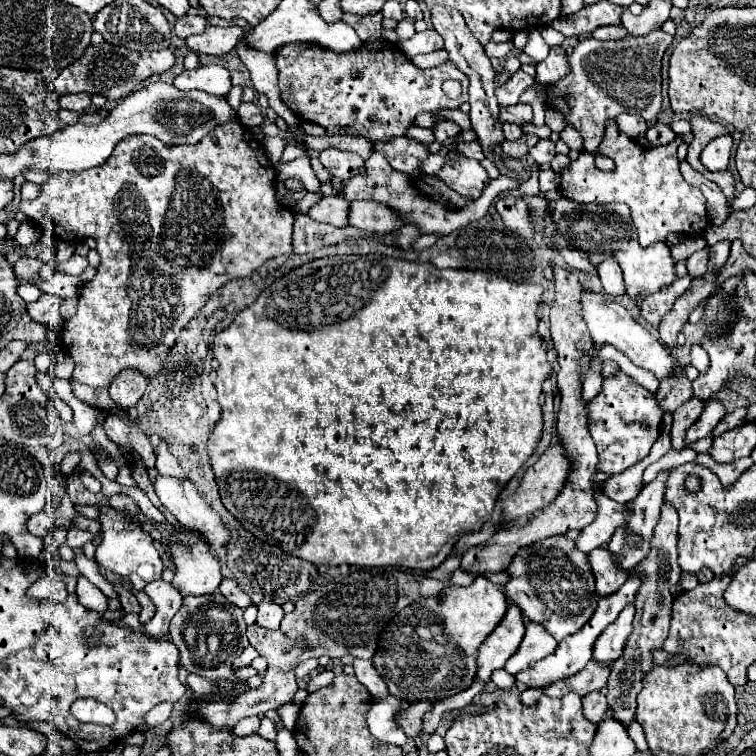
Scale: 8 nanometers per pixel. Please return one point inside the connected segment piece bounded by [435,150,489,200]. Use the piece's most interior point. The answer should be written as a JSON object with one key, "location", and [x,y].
{"location":[466,176]}

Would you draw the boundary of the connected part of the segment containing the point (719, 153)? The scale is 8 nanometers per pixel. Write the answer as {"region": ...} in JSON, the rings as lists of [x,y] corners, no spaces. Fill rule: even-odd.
{"region":[[[729,134],[725,136],[719,136],[719,138],[713,138],[701,152],[701,164],[711,170],[711,172],[717,172],[717,170],[723,170],[723,146],[733,146],[733,138]]]}

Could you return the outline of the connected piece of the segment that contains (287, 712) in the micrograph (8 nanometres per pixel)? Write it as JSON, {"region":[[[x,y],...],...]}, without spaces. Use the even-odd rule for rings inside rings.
{"region":[[[289,702],[289,704],[281,706],[281,708],[278,709],[278,713],[281,717],[284,727],[290,731],[294,730],[300,714],[300,707]]]}

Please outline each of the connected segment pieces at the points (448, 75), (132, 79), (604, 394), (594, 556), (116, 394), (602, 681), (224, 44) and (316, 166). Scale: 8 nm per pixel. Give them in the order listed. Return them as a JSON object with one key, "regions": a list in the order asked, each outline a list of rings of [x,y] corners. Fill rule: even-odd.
{"regions":[[[[383,40],[361,44],[357,50],[351,50],[347,54],[337,54],[333,50],[325,50],[317,44],[303,46],[303,78],[279,78],[281,88],[281,100],[299,116],[301,120],[315,122],[327,128],[329,134],[335,132],[351,132],[361,134],[367,140],[389,140],[395,136],[403,136],[405,130],[411,126],[413,118],[419,112],[435,112],[439,108],[459,108],[463,102],[467,102],[467,76],[453,64],[445,62],[435,68],[421,70],[417,68],[407,56],[397,52],[397,44],[387,44]],[[447,80],[459,80],[463,86],[461,98],[451,100],[443,92],[443,82]]],[[[109,42],[97,46],[89,44],[85,56],[81,56],[77,62],[61,70],[53,86],[61,96],[75,94],[75,92],[89,92],[89,94],[103,94],[107,96],[107,100],[121,100],[127,94],[131,94],[139,82],[143,82],[153,74],[167,72],[173,64],[175,64],[175,56],[169,48],[155,50],[155,52],[133,52],[125,46],[113,46]]],[[[617,372],[603,382],[601,392],[589,400],[589,430],[599,454],[599,470],[605,474],[619,474],[625,468],[643,460],[651,444],[659,438],[661,428],[661,408],[657,406],[653,394],[645,390],[641,384]]],[[[595,548],[589,552],[589,562],[593,566],[593,574],[597,580],[597,594],[609,596],[617,588],[623,586],[625,578],[629,578],[627,570],[621,570],[613,556],[609,554],[609,548]]],[[[121,370],[119,378],[113,380],[109,386],[109,396],[125,410],[135,408],[139,398],[143,396],[147,388],[147,378],[143,374],[137,374],[137,370]]],[[[593,660],[587,662],[587,666],[573,674],[573,678],[563,678],[561,682],[555,682],[553,686],[547,686],[545,694],[549,696],[563,696],[567,692],[575,692],[579,696],[585,696],[593,690],[601,690],[607,686],[609,666],[597,666]]],[[[207,26],[205,32],[185,38],[185,44],[189,46],[189,50],[199,54],[225,56],[235,48],[241,36],[243,36],[243,30],[239,26],[229,26],[229,28]]],[[[313,158],[313,160],[311,160],[311,166],[313,166],[313,170],[315,170],[315,174],[317,174],[317,178],[319,178],[321,182],[331,184],[331,188],[335,190],[335,196],[337,196],[337,194],[341,194],[341,192],[333,186],[333,176],[331,176],[331,172],[321,164],[321,160],[319,160],[319,158]]]]}

